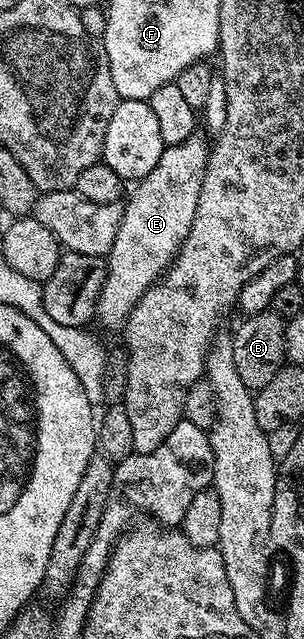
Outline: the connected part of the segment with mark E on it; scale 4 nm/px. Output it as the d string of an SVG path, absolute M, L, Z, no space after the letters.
M200 134L165 147L162 158L158 158L158 166L133 187L136 189L132 197L130 192L123 201L124 213L118 226L118 238L114 238L114 246L107 254L108 273L96 300L95 319L98 324L100 320L102 327L123 329L142 294L146 294L146 290L150 290L150 286L172 265L194 222L194 210L198 210L198 194L202 190L209 151L209 141L204 141Z

